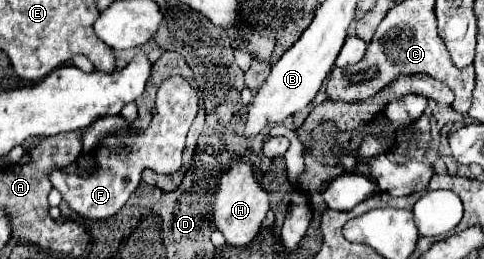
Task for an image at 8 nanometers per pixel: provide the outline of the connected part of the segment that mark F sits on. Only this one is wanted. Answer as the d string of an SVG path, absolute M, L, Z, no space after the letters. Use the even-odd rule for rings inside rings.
M169 77L161 83L157 91L157 113L155 127L147 127L145 131L121 129L115 135L107 135L101 145L95 147L93 155L97 167L91 175L55 175L51 173L53 187L63 195L63 199L75 209L79 215L99 221L113 217L129 199L129 195L137 189L141 181L141 173L145 169L153 169L157 173L169 175L181 167L181 153L185 147L187 131L197 115L197 91L189 85L185 77Z

